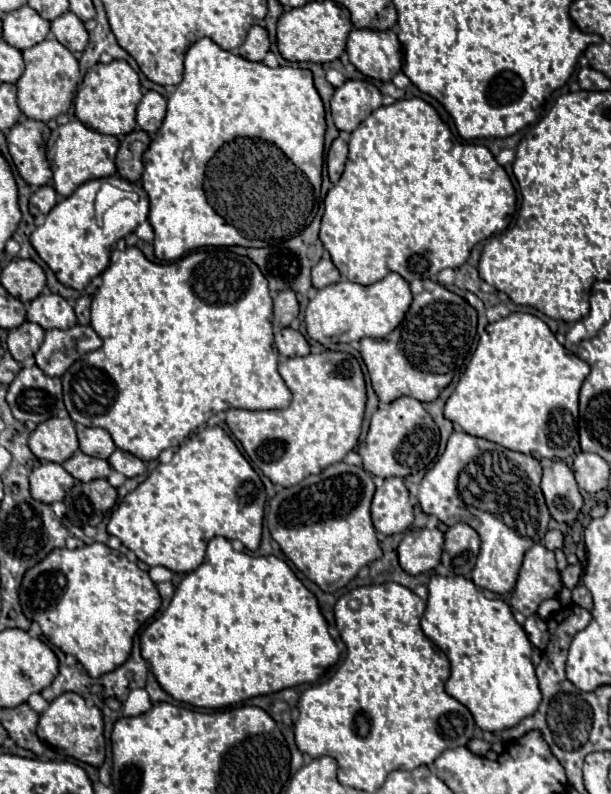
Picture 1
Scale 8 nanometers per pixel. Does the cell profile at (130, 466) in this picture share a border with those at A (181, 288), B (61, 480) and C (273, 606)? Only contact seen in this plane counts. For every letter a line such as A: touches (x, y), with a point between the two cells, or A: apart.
A: touches (131, 453)
B: apart
C: apart

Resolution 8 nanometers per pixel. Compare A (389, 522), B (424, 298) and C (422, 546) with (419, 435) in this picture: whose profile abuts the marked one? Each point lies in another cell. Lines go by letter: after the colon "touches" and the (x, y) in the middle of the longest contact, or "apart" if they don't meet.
A: touches (396, 475)
B: touches (401, 396)
C: apart

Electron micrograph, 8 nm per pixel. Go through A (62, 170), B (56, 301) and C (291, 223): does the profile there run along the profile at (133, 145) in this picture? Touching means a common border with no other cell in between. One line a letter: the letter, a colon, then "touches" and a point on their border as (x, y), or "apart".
A: touches (115, 157)
B: apart
C: touches (142, 159)

